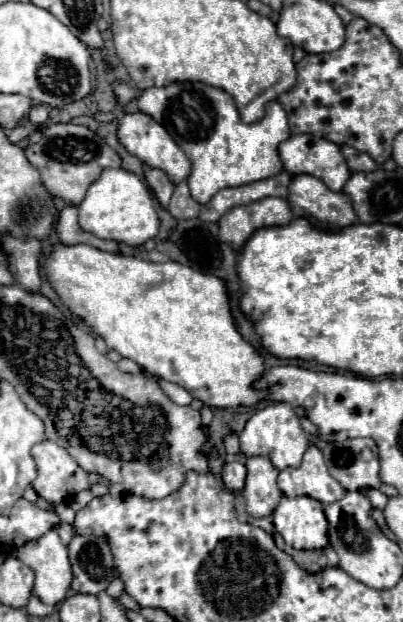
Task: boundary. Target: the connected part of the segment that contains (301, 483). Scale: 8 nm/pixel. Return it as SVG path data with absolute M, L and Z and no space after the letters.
M310 446L298 468L286 468L278 476L278 488L288 498L310 496L322 504L340 500L346 490L328 474L322 452Z

